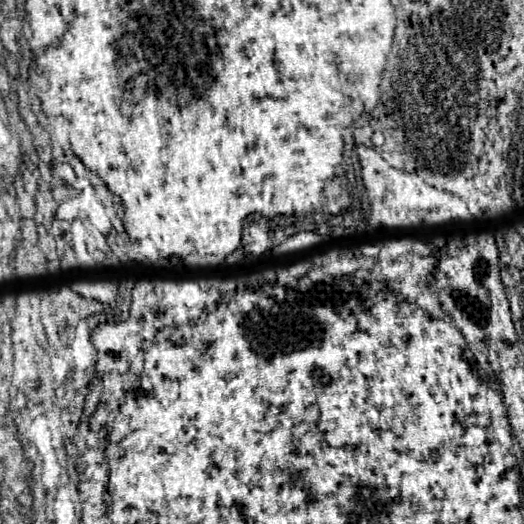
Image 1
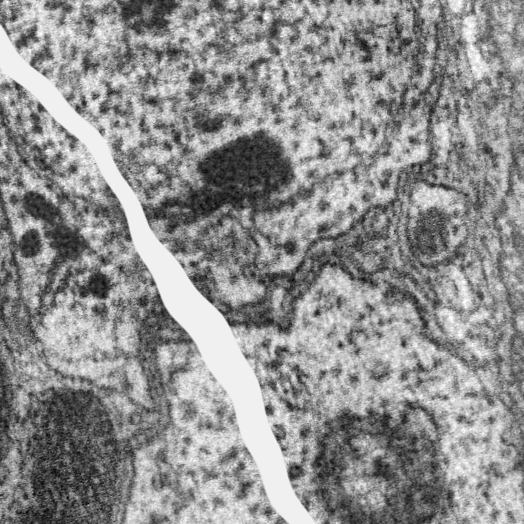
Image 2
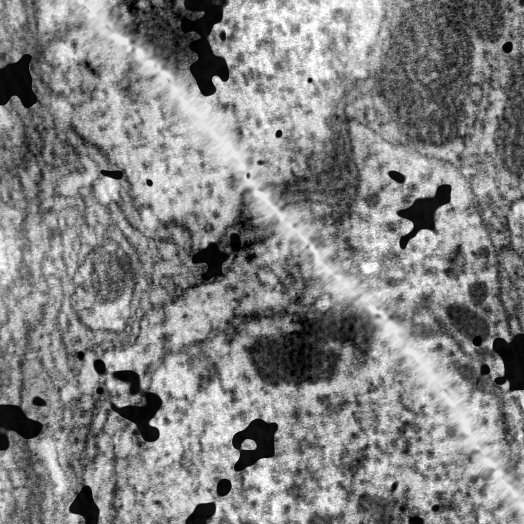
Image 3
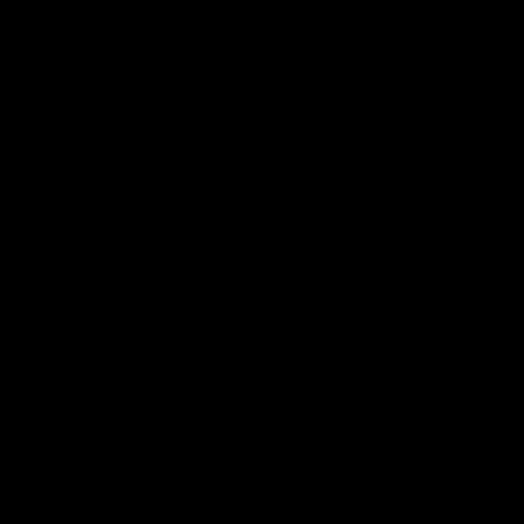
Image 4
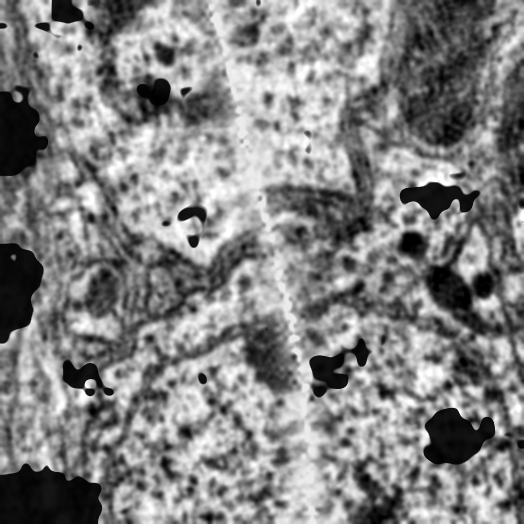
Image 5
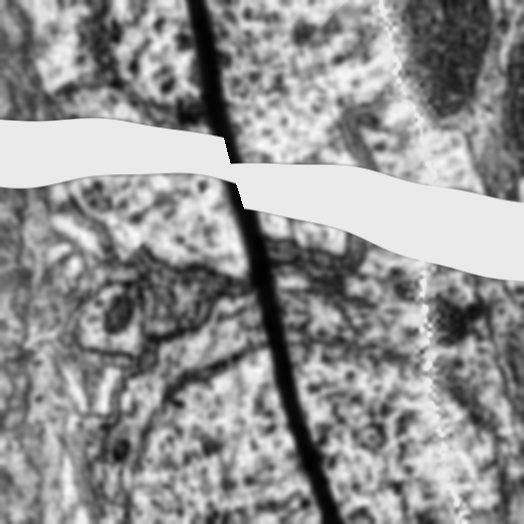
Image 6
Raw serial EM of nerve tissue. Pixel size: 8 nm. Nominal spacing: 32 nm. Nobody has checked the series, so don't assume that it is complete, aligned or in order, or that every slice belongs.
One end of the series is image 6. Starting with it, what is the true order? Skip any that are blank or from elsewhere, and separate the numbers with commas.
6, 5, 2, 1, 3

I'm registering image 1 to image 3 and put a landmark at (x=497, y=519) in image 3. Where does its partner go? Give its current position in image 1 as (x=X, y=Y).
(x=491, y=510)

